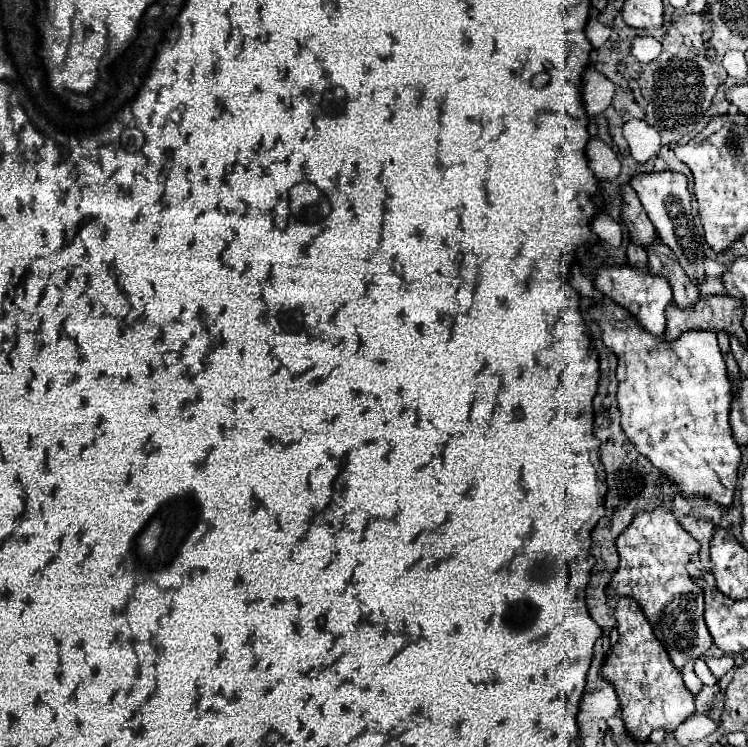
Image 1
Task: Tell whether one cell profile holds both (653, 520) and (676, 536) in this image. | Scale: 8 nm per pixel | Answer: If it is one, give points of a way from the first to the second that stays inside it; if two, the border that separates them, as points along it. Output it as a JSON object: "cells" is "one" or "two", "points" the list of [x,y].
{"cells":"one","points":[[664,527]]}

